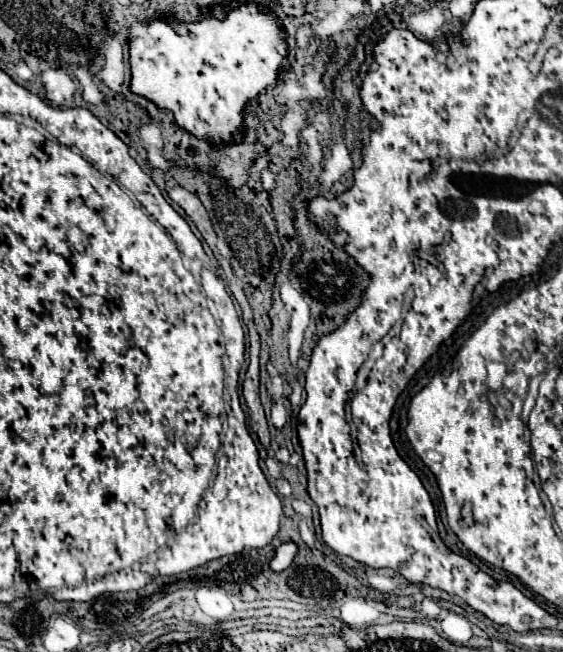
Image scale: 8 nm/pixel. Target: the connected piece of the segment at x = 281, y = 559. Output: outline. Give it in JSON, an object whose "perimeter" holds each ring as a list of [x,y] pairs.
{"perimeter":[[[293,540],[281,542],[281,544],[273,550],[269,568],[271,568],[273,572],[281,572],[281,570],[285,570],[285,568],[293,562],[295,556],[297,556],[297,544],[295,544]]]}

